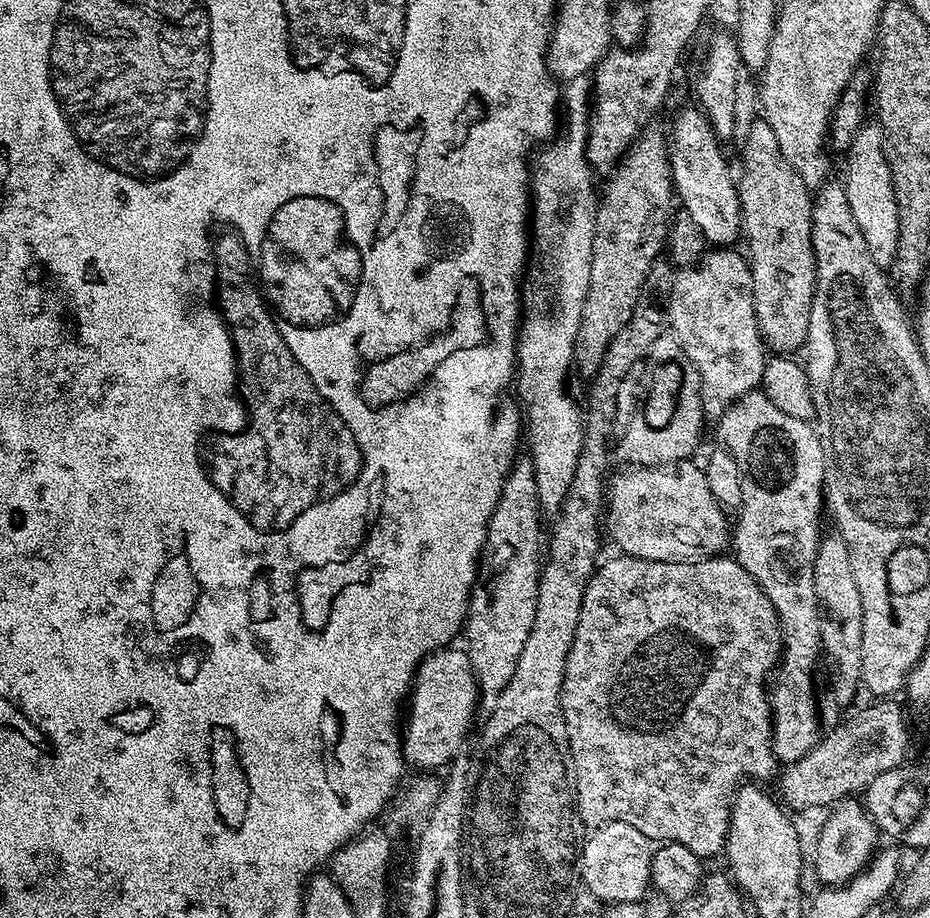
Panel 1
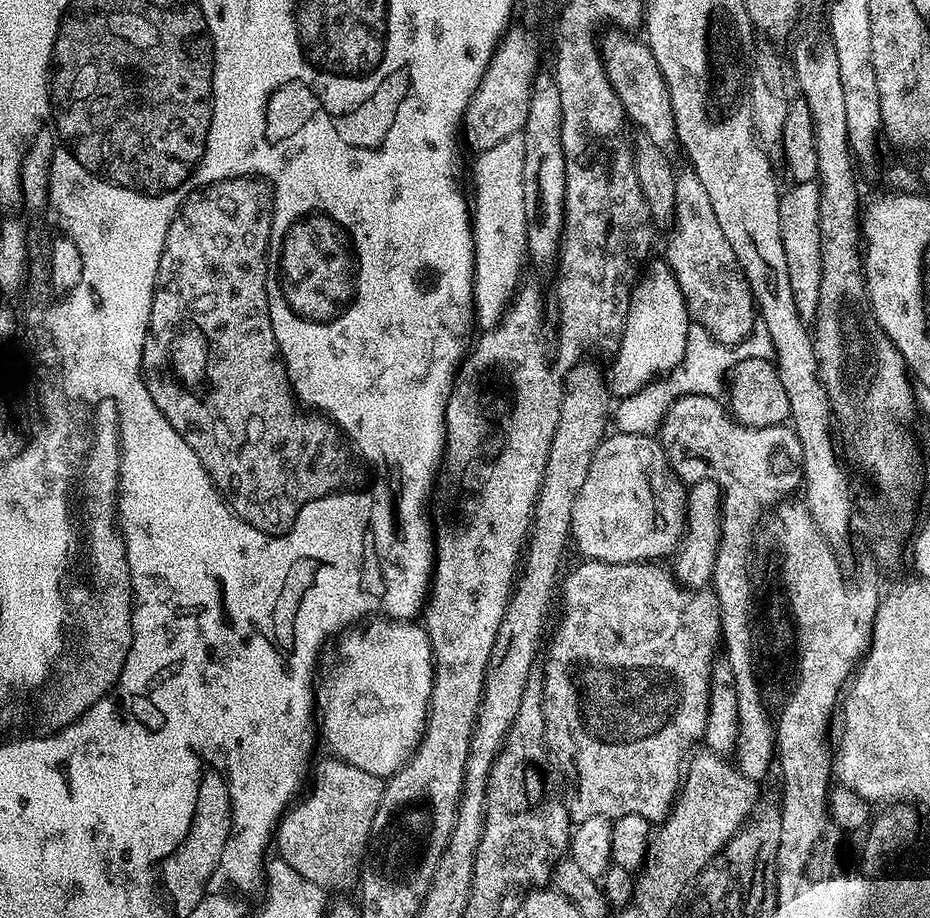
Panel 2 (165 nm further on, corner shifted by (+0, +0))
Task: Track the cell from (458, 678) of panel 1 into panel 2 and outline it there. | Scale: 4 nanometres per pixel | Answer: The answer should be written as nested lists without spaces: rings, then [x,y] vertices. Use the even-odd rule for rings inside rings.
[[[372,618],[364,626],[364,629],[360,629],[360,626],[352,626],[339,633],[334,640],[336,648],[329,647],[319,661],[318,675],[314,680],[314,704],[318,709],[318,732],[319,735],[321,732],[328,739],[333,757],[345,760],[347,764],[358,766],[358,770],[366,770],[366,774],[387,778],[393,776],[403,764],[408,763],[408,759],[416,752],[416,747],[420,745],[420,739],[424,737],[424,727],[428,721],[428,703],[432,697],[432,647],[428,641],[428,631],[416,622]]]

